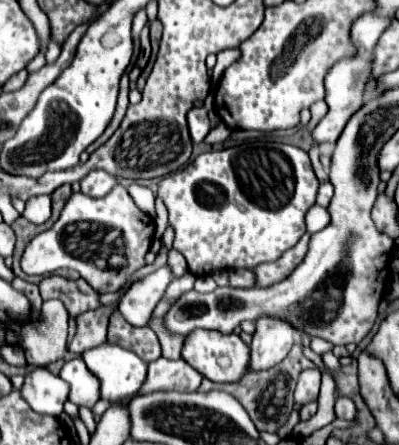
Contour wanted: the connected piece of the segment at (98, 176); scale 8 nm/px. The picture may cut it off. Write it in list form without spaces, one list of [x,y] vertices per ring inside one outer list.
[[[92,170],[86,178],[80,180],[80,186],[82,186],[80,190],[82,194],[92,196],[92,198],[102,198],[112,190],[112,186],[116,186],[116,178],[110,176],[108,172]]]

